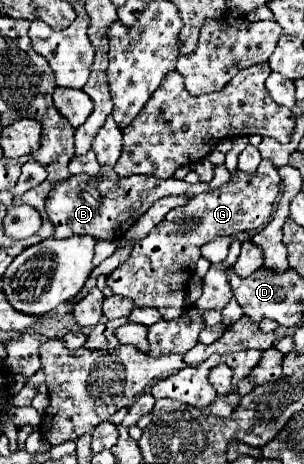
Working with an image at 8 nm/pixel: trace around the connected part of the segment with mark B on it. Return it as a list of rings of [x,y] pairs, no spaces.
[[[216,165],[214,177],[210,183],[186,183],[184,179],[156,179],[148,175],[130,175],[118,177],[110,167],[102,167],[100,177],[88,175],[70,175],[66,181],[56,183],[52,193],[46,199],[46,213],[52,225],[56,227],[54,237],[70,235],[92,235],[104,241],[118,241],[136,221],[142,217],[154,201],[170,195],[200,195],[202,191],[212,191],[230,181],[230,173],[224,165]]]

